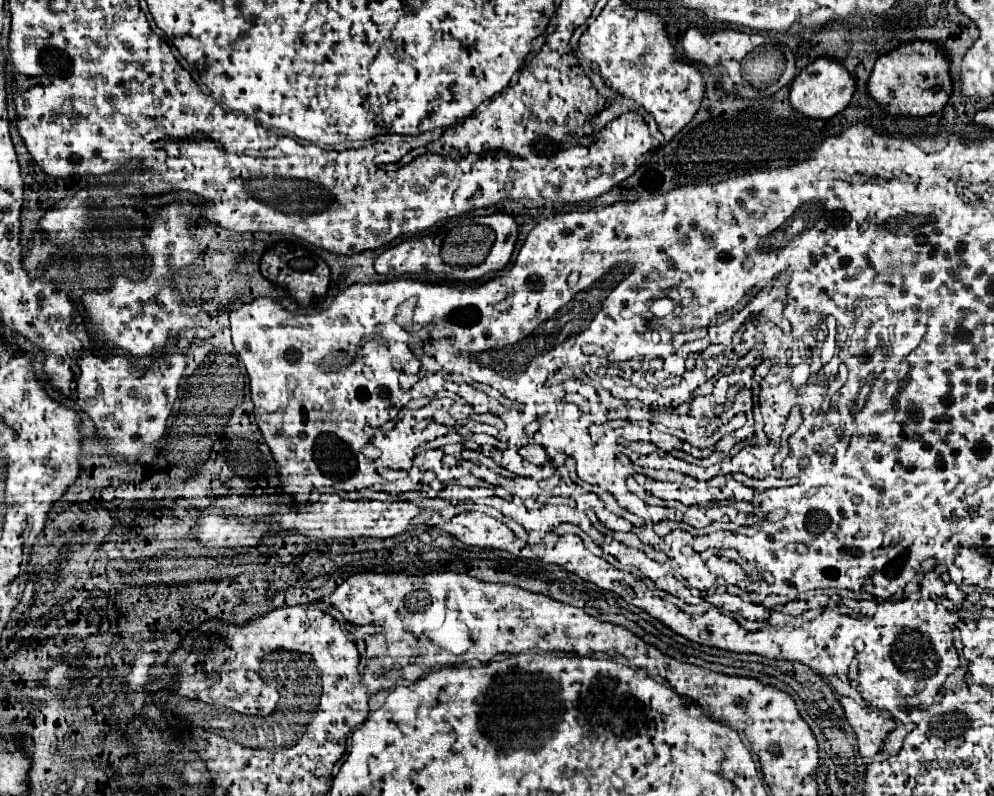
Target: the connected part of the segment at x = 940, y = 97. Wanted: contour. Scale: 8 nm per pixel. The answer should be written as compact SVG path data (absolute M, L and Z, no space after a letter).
M914 41L914 43L902 45L900 49L888 55L882 55L876 61L866 81L866 87L870 97L890 117L896 117L896 119L898 117L928 117L946 105L948 95L952 91L948 59L938 51L934 43Z

